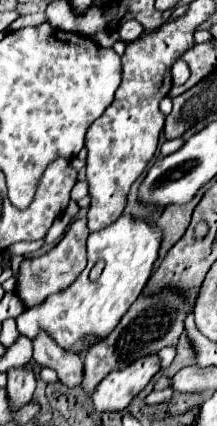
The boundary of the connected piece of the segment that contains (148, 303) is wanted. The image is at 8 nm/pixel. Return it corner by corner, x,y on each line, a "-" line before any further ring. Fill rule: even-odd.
165,290
161,294
155,294
155,296
145,296
141,294
133,304
131,308
127,310
127,314
121,318
119,326
99,344
91,346
85,354
85,370
83,370
83,382
81,382
81,388
85,390
87,396
91,396
97,388
97,384
113,370
121,370
121,368
127,368
133,360
137,358
143,358
143,356
151,356
151,354
157,354
159,352
159,358
161,358
161,368
167,368
172,363
170,371
177,372
181,368
189,365
196,364
195,352
189,343
187,333
183,332
183,320
189,312
189,304
183,300
183,296
175,290
-
177,340
178,343
177,343
-
165,346
176,346
175,348
165,348
-
173,358
174,361
173,361

